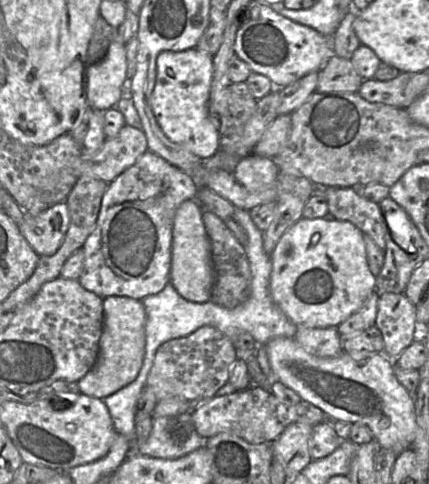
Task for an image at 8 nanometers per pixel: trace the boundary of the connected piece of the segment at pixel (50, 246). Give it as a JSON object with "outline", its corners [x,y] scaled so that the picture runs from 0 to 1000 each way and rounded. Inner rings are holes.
{"outline":[[[147,415],[110,428],[79,448],[56,438],[56,457],[42,469],[91,529],[121,529],[140,512],[161,463],[161,430]]]}

